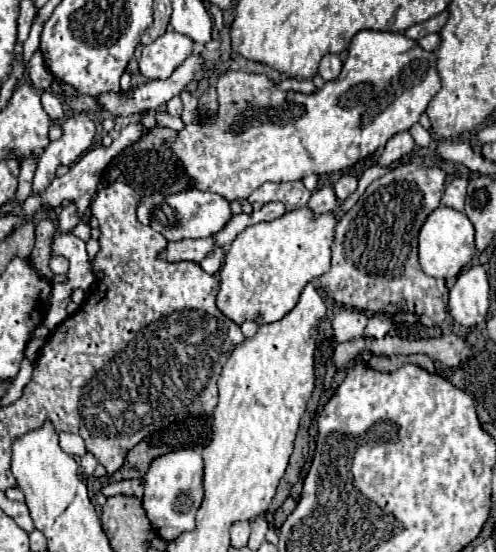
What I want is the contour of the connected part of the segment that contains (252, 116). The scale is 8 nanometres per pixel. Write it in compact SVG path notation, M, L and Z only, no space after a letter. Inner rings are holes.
M362 30L350 42L348 58L344 60L340 76L312 94L284 92L266 74L250 74L242 70L224 72L218 78L216 122L186 124L178 132L178 138L170 142L170 150L178 154L178 160L196 190L222 194L228 202L246 198L266 182L290 182L302 180L310 174L320 176L344 172L358 160L384 148L388 138L406 132L418 122L432 96L440 90L440 78L434 68L434 52L422 50L416 40L394 32Z

